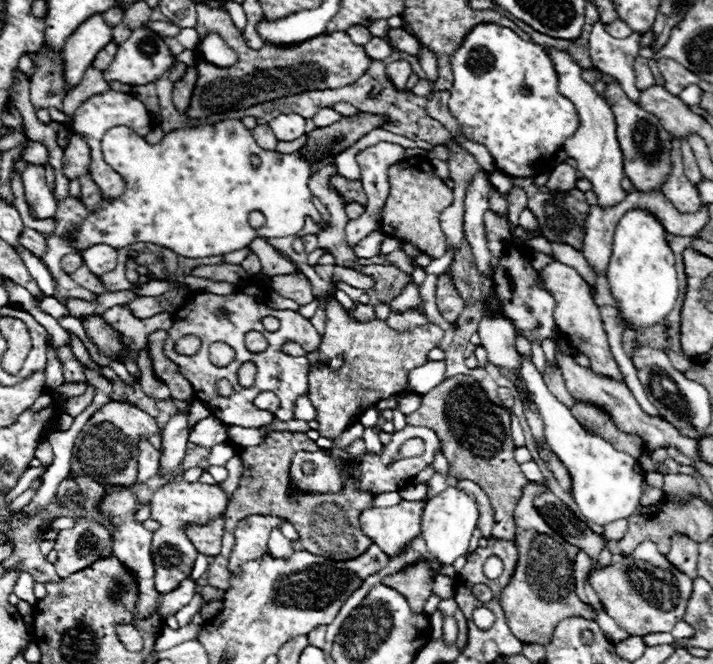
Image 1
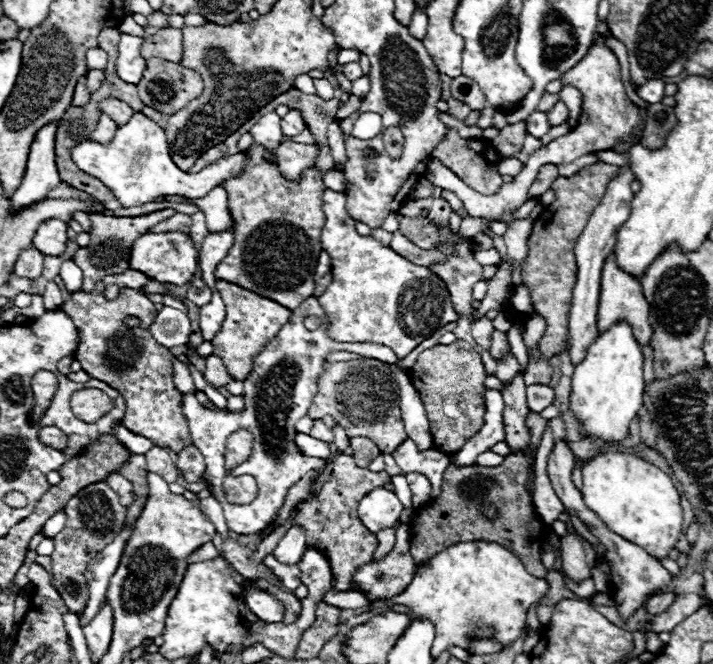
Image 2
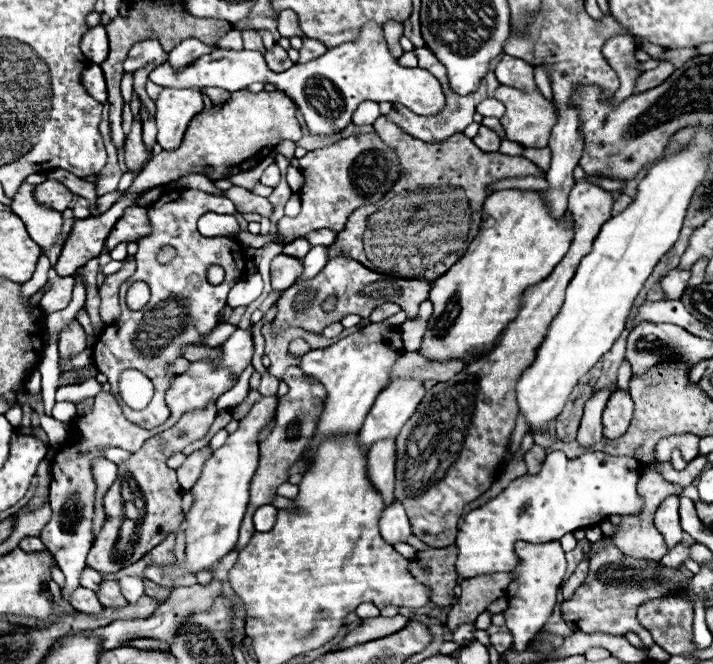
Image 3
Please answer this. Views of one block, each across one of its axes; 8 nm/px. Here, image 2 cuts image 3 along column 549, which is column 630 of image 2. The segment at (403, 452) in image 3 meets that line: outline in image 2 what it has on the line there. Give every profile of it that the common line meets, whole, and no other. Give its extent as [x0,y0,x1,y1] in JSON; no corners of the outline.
[598,254,652,350]

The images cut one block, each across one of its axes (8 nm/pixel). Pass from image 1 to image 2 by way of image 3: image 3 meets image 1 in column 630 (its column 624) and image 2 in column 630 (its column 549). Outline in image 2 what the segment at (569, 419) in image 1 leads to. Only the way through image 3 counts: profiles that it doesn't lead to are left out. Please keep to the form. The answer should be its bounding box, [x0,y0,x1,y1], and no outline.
[582,452,682,560]

